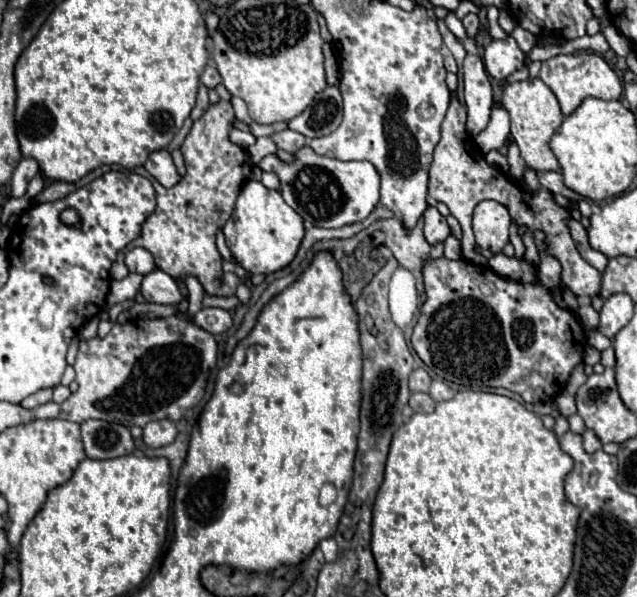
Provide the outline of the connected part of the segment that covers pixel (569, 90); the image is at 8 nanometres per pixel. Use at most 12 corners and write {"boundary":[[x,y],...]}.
{"boundary":[[595,53],[557,55],[541,81],[563,115],[585,97],[619,99],[621,81]]}

